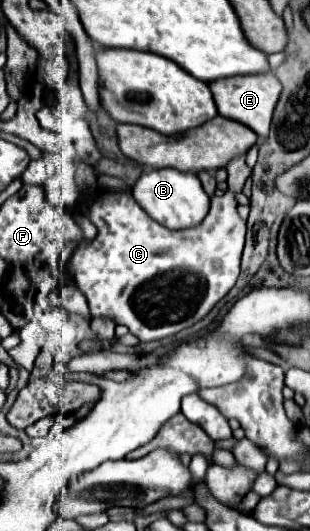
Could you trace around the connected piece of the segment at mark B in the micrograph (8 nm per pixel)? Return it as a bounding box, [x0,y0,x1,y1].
[131,169,209,229]

